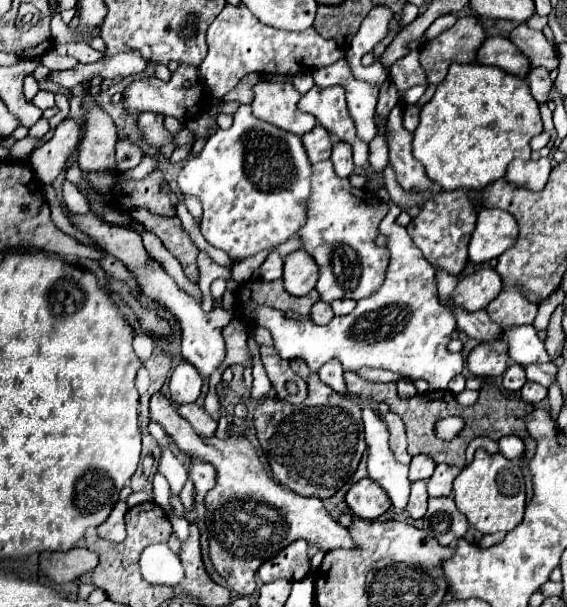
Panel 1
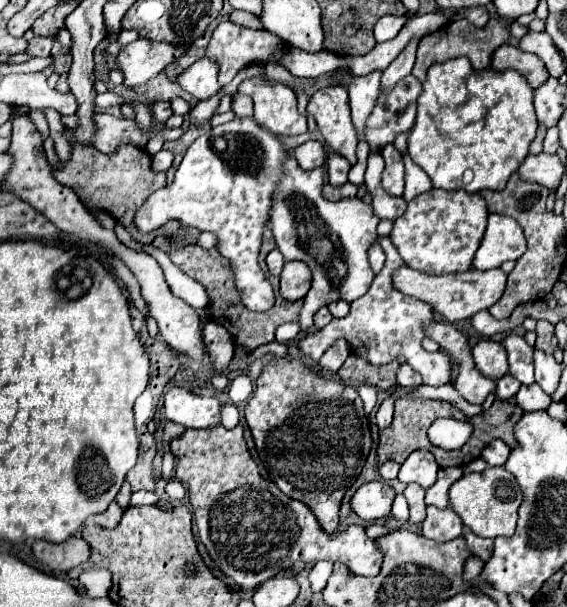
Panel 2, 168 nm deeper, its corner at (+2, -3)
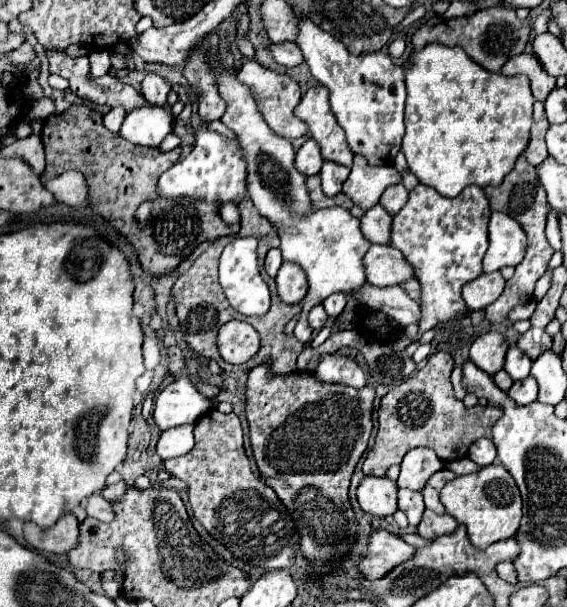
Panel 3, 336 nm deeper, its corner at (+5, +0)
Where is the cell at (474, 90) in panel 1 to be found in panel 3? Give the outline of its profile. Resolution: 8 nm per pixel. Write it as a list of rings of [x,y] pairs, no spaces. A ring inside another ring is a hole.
[[[430,43],[414,55],[414,65],[406,71],[406,89],[406,133],[402,139],[402,151],[410,171],[420,179],[420,183],[434,187],[444,197],[456,197],[468,185],[500,185],[512,171],[516,157],[528,145],[534,103],[528,79],[524,75],[506,77],[502,73],[486,71],[468,59],[462,47]]]

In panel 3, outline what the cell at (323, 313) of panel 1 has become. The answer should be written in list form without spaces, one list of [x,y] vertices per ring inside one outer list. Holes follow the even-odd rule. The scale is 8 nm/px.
[[[316,305],[316,307],[310,311],[308,321],[310,321],[310,327],[312,327],[312,329],[316,329],[316,331],[322,329],[322,327],[326,325],[326,321],[328,321],[328,315],[326,315],[324,307],[322,307],[322,305]]]

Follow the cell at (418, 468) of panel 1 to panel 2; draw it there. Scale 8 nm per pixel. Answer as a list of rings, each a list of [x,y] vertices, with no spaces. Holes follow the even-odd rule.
[[[415,450],[409,454],[409,458],[403,462],[399,470],[399,480],[403,484],[419,484],[421,488],[431,488],[437,480],[437,462],[435,456],[429,450]]]

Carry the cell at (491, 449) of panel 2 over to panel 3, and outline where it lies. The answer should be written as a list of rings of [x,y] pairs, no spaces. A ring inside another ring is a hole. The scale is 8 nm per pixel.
[[[476,439],[468,449],[468,457],[480,467],[492,465],[496,459],[496,445],[490,439]]]

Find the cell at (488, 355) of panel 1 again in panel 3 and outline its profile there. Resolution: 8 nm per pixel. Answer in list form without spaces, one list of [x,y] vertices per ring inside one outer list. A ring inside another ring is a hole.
[[[490,331],[474,339],[470,347],[470,361],[488,375],[496,375],[504,367],[506,351],[508,351],[506,337],[502,333]]]

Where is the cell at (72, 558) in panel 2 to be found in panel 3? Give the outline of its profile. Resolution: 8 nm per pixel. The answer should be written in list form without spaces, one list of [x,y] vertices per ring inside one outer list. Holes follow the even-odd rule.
[[[72,513],[58,519],[50,529],[36,527],[34,523],[24,523],[24,539],[30,547],[40,553],[68,553],[78,545],[78,521]]]

